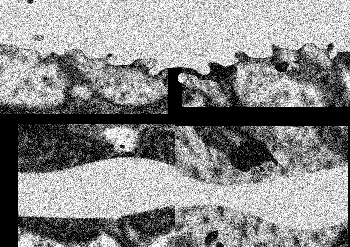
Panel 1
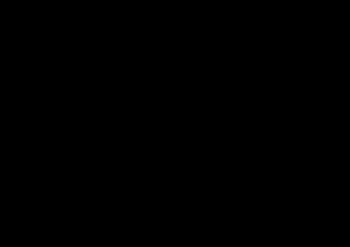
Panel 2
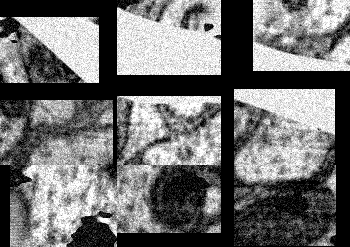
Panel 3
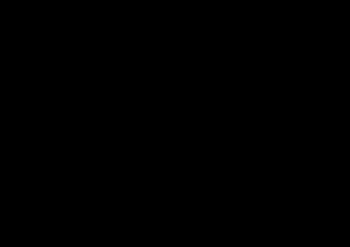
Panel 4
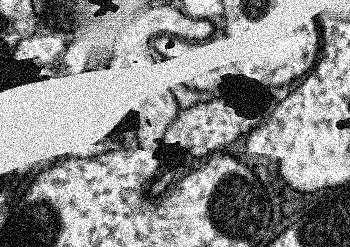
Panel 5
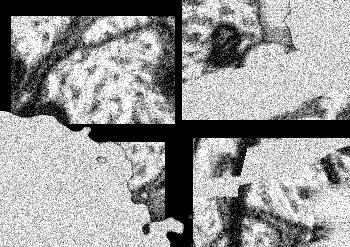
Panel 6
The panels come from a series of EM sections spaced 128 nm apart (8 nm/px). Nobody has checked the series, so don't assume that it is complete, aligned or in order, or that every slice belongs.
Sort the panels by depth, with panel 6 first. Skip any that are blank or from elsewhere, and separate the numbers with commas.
6, 5, 3, 1

